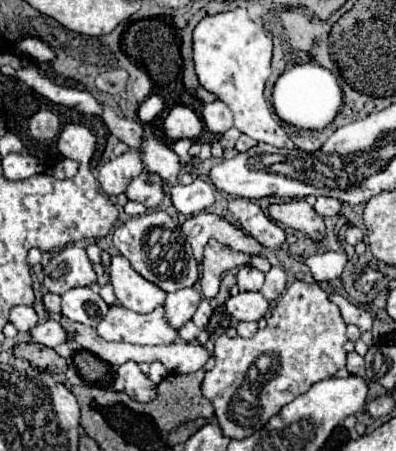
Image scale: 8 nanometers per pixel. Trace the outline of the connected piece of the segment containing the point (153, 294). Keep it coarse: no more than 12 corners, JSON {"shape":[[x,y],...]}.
{"shape":[[123,255],[111,257],[117,301],[137,313],[165,303],[167,293],[143,279]]}

